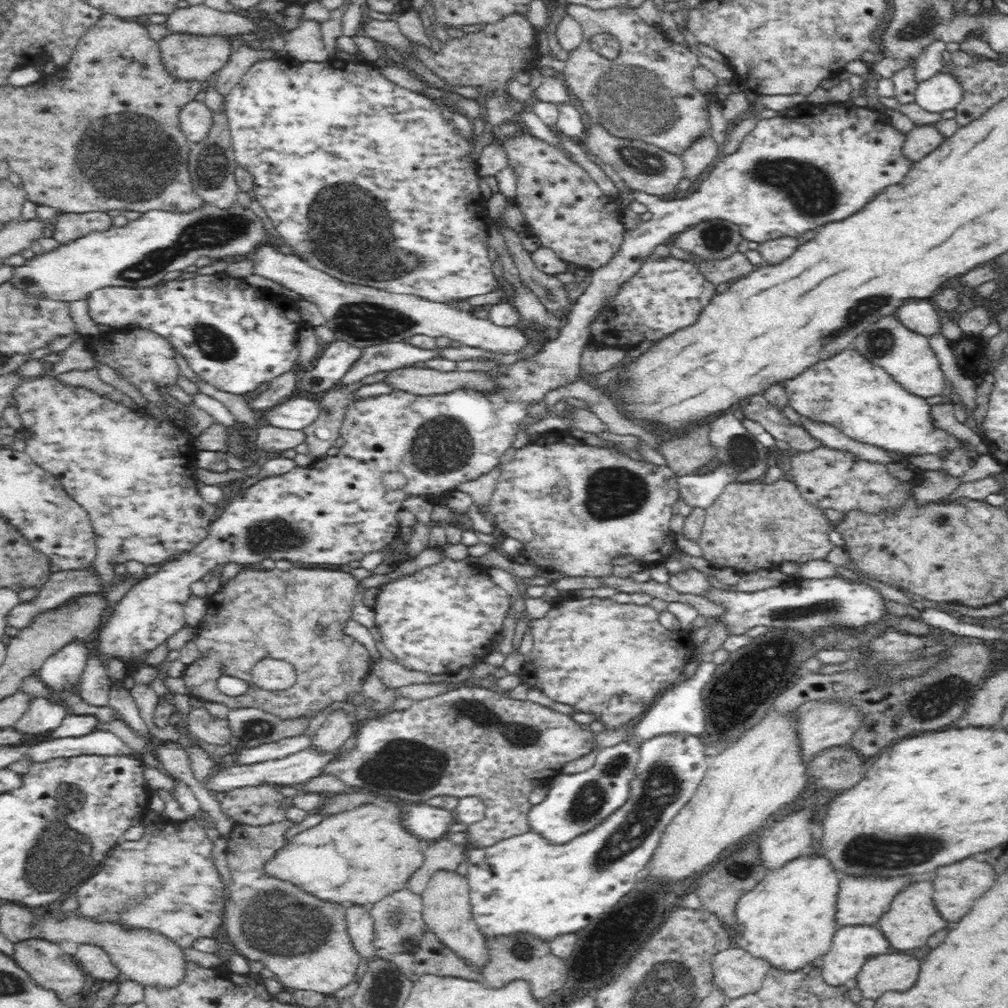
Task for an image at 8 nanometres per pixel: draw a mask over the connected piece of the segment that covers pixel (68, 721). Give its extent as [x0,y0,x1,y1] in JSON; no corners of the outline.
[14,714,98,747]

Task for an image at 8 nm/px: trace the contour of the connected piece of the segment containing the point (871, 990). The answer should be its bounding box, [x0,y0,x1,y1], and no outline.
[857,953,920,1001]

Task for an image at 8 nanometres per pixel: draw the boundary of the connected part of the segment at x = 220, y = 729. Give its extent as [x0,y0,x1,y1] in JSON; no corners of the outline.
[186,707,232,744]

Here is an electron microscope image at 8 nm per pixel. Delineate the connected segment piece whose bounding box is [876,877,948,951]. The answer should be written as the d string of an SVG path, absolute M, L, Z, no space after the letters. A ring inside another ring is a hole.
M926 877L917 879L916 884L904 886L904 888L894 896L890 910L887 910L876 923L876 926L882 931L890 946L897 948L897 950L914 950L914 948L922 948L927 944L928 938L946 928L946 920L942 920L938 916L938 911L933 903L933 883L924 882Z

